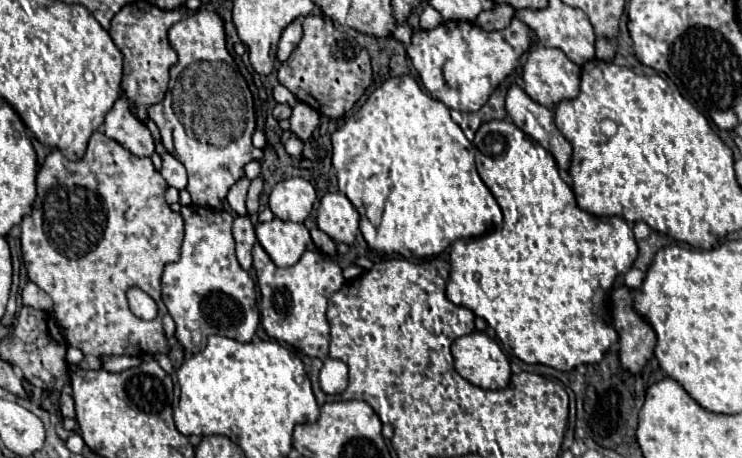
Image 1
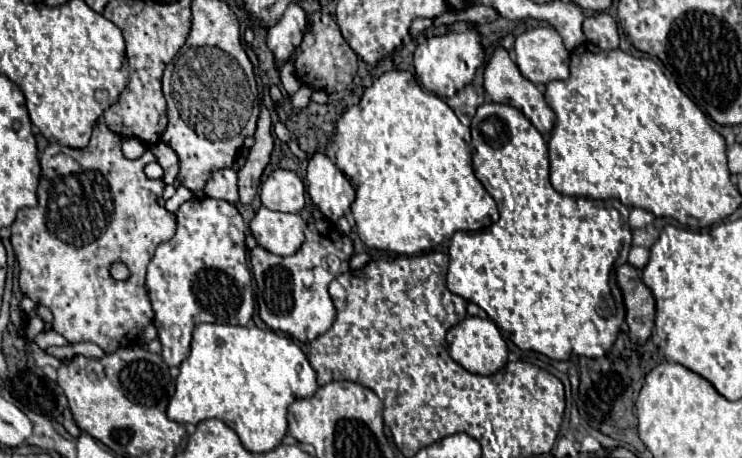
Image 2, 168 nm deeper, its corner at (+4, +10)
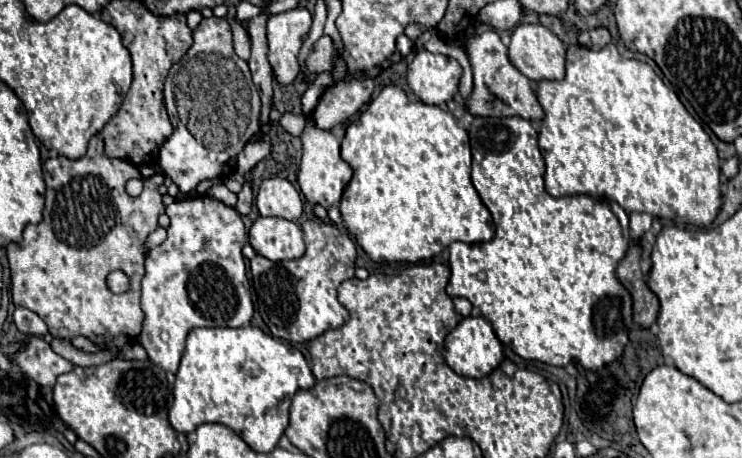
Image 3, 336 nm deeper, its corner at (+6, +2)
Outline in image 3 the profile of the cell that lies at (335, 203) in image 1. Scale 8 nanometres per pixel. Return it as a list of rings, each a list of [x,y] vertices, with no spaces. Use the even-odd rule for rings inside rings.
[[[307,119],[305,131],[301,135],[301,143],[303,143],[303,157],[301,157],[301,165],[297,173],[299,187],[311,203],[319,203],[325,209],[329,209],[341,199],[345,185],[351,181],[353,169],[339,155],[339,139],[331,131],[317,129],[311,119]]]

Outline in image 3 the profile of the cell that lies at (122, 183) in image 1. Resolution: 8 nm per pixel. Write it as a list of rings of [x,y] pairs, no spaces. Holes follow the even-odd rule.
[[[101,135],[91,137],[89,149],[81,159],[67,159],[61,155],[47,159],[43,163],[43,177],[47,183],[43,221],[39,225],[27,225],[21,243],[7,245],[7,257],[11,265],[11,299],[15,307],[25,307],[37,313],[47,323],[49,333],[53,335],[51,347],[61,357],[69,359],[79,367],[101,365],[105,361],[111,361],[115,355],[111,351],[99,351],[99,353],[79,351],[71,347],[69,339],[77,335],[85,335],[93,343],[109,341],[121,347],[141,333],[141,323],[145,315],[139,307],[139,297],[141,297],[141,279],[145,273],[143,265],[147,257],[145,239],[149,233],[157,229],[157,219],[165,211],[159,195],[159,185],[163,183],[163,177],[157,175],[143,181],[143,193],[139,197],[129,197],[125,191],[125,183],[129,179],[139,179],[141,175],[135,165],[107,157],[103,151]],[[111,271],[123,271],[129,277],[129,289],[125,293],[117,295],[107,287],[107,275]]]

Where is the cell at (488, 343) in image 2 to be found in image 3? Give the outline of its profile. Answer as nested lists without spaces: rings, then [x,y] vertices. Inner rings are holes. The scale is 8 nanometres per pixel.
[[[469,315],[469,317],[463,317],[459,321],[459,325],[445,337],[445,361],[457,375],[481,379],[481,377],[487,377],[493,369],[497,369],[501,365],[503,347],[495,335],[491,323],[485,317]]]

